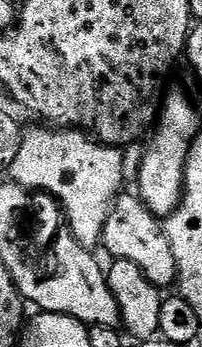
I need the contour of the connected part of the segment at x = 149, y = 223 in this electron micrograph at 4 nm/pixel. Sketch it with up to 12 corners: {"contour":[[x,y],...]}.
{"contour":[[120,194],[102,250],[133,261],[154,287],[177,283],[164,224],[138,194]]}

